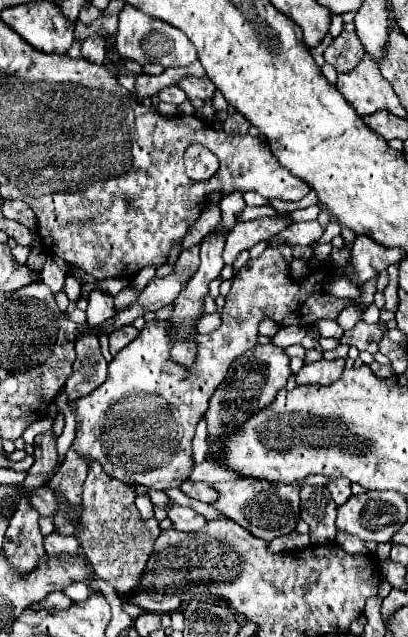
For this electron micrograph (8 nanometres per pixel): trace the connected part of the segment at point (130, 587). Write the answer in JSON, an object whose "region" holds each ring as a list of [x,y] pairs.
{"region":[[[94,464],[88,468],[88,478],[84,482],[84,494],[82,494],[84,514],[76,522],[78,540],[84,556],[92,564],[94,574],[100,580],[112,584],[122,602],[132,600],[136,586],[142,580],[146,562],[152,554],[154,542],[160,536],[158,520],[156,518],[142,520],[134,506],[134,498],[136,494],[132,486],[104,474],[102,466]]]}

